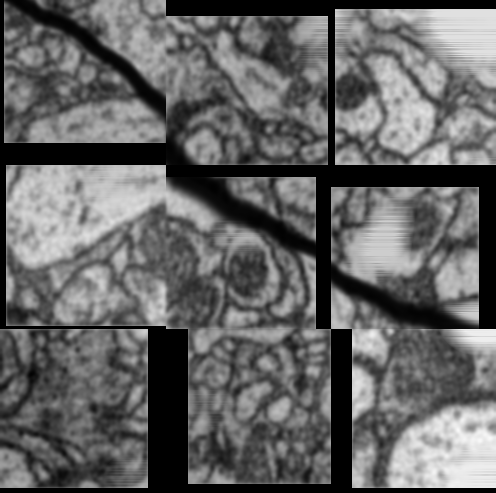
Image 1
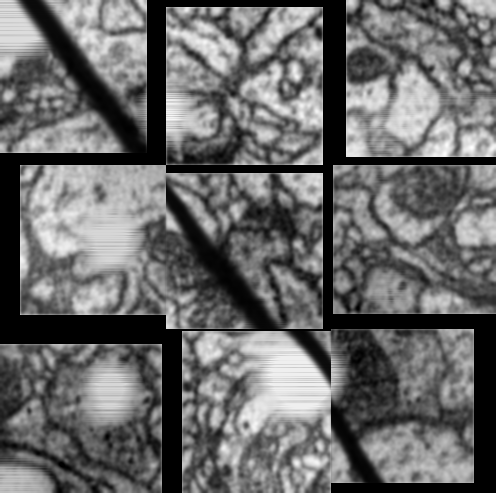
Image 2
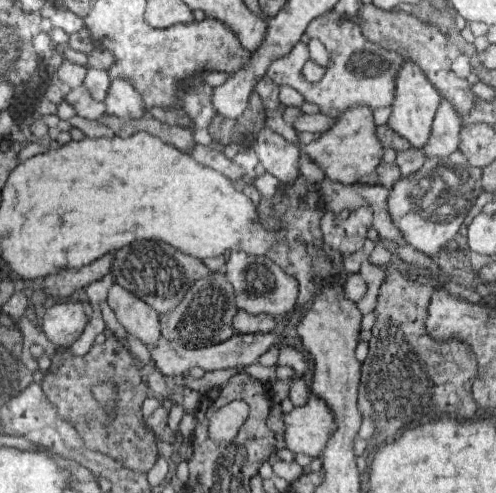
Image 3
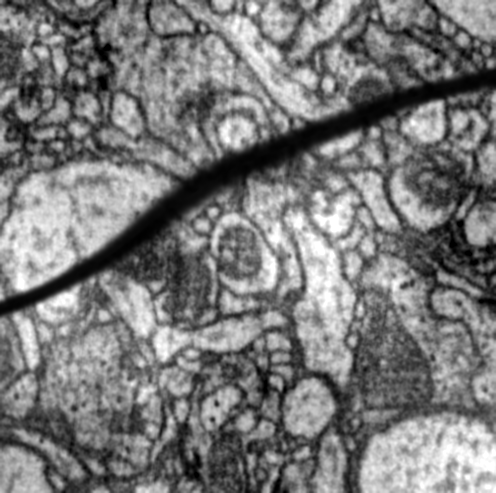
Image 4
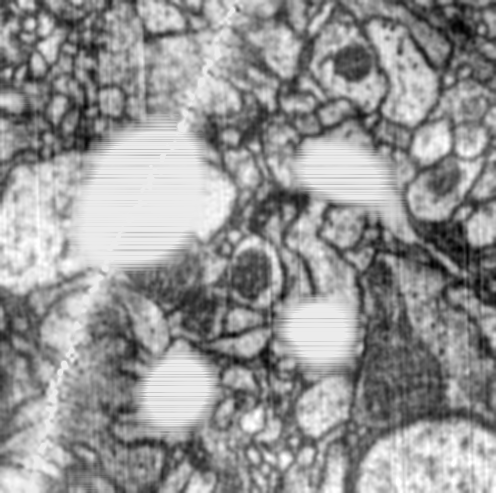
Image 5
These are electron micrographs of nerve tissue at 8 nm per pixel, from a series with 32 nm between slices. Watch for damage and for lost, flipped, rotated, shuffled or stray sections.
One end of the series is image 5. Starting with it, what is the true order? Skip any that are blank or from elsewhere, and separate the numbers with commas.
5, 1, 4, 2, 3

